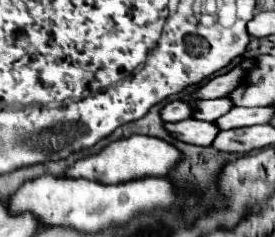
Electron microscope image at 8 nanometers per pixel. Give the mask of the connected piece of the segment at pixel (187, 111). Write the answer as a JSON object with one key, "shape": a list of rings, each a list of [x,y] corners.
{"shape":[[[186,100],[168,102],[168,104],[162,108],[162,118],[164,118],[166,122],[186,120],[186,118],[190,118],[190,114],[192,114],[192,104],[186,102]]]}

